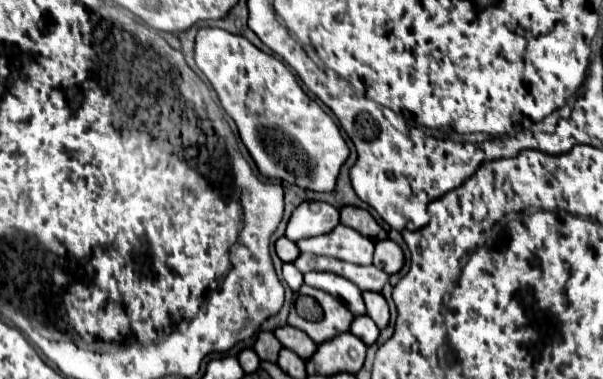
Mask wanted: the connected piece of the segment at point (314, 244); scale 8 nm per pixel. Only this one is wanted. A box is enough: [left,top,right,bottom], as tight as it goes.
[297,226,373,266]

